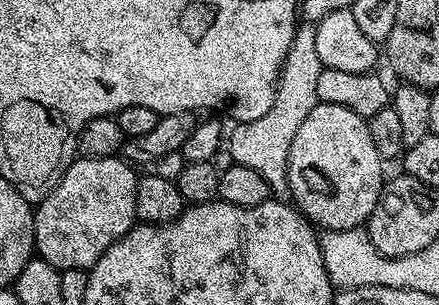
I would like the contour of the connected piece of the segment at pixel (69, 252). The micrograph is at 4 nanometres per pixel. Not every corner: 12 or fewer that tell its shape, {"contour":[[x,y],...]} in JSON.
{"contour":[[76,157],[34,207],[38,257],[90,271],[136,225],[137,174]]}

